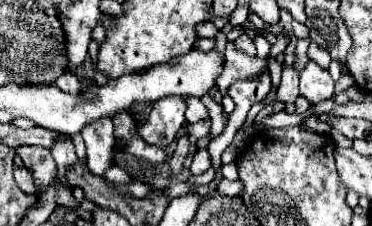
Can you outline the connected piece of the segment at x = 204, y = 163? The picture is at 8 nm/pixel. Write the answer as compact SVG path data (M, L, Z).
M198 150L196 156L192 158L190 172L192 172L194 176L198 176L198 174L206 172L210 166L212 166L212 162L210 162L210 154L208 154L208 150Z

